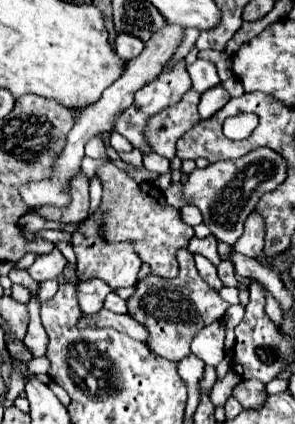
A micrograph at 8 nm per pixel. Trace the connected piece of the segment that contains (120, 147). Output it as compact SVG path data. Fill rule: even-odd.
M112 133L112 135L110 135L110 145L112 145L118 153L124 153L124 151L132 151L132 149L134 149L134 147L130 145L130 141L124 139L124 137L118 135L118 133Z

